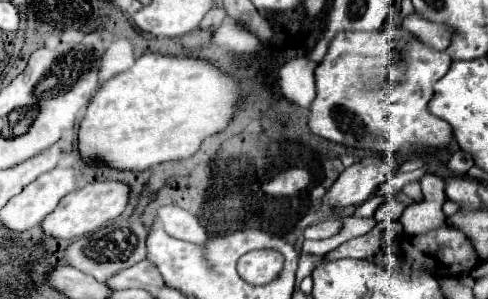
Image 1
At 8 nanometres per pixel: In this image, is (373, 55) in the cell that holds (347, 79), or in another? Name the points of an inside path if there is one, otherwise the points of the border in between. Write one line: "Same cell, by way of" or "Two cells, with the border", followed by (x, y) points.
Same cell, by way of (363, 70)

